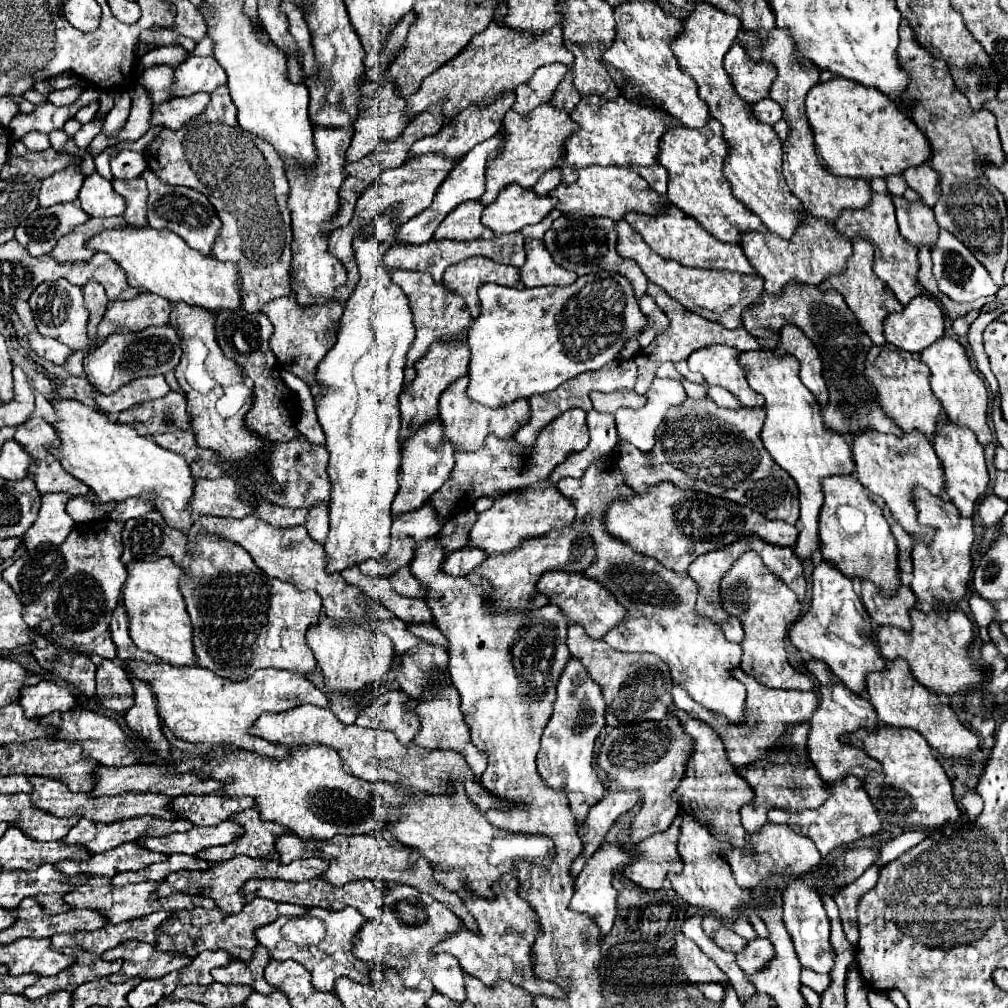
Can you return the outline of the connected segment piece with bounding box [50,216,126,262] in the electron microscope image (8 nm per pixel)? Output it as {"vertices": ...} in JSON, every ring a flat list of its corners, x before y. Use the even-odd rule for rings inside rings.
{"vertices":[[116,216,116,218,90,218,86,224,80,224,70,234,62,236,58,240,58,244,54,246,54,250,50,252,50,256,56,262,90,260,94,252,84,246,86,240,92,238,94,234,106,230,106,228,120,228,120,226,126,226,126,222,124,222,122,216]]}

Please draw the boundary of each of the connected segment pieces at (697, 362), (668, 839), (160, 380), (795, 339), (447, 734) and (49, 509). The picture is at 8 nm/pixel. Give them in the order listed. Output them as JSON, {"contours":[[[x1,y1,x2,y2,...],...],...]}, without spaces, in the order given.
{"contours":[[[706,346,690,354,688,368,692,372,700,372,708,384,730,390,746,408,764,406,764,398,750,388,744,366,738,364,738,354,740,352,730,346]],[[680,816,670,826,672,834,654,834,634,846,634,860,626,868,628,880,644,890,660,890,668,872,682,870,682,858,676,850,680,836]],[[146,376,146,378,138,378,138,380,122,386,114,394,108,394,108,396,98,394,96,404,106,414,118,414,140,402,162,398,168,392,170,392,170,386,164,380,164,376]],[[784,326,776,344,776,354,794,354,800,362,800,380,820,404,828,402,828,388,822,376,822,358,818,348,796,326]],[[450,686,446,690,440,690,438,694,428,696,426,702,420,702,418,704,418,718,422,722,422,730,414,736,414,744,422,746,426,750,440,748,440,750,454,750,454,752,462,754,462,758,466,760,466,764,474,772,474,780,480,782,480,776,486,770,486,754,482,750,478,750,470,740,470,728,466,724,464,714,460,712,458,692,454,690,454,686]],[[44,494,42,496,42,508,38,514,38,520,32,524,32,528,22,536,22,542,26,550,34,550,36,546,44,542,62,544,70,530,74,528,74,520,66,512,68,494]]]}

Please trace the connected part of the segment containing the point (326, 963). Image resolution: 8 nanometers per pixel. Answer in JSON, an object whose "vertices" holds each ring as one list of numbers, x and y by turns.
{"vertices":[[310,908,304,916,274,920,260,926,254,936,272,954,274,960,294,960,300,962,312,976,312,986,320,992,332,992,334,980,346,976,354,982,370,982,370,968,366,962,352,954,352,938,364,924,364,916,356,908,344,908,340,912]]}

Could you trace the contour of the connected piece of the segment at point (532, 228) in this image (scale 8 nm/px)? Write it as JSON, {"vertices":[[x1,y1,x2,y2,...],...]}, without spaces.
{"vertices":[[558,209,552,210,538,224,525,226,521,233,524,238,543,239,544,234,552,227,554,220,559,218,562,213]]}

